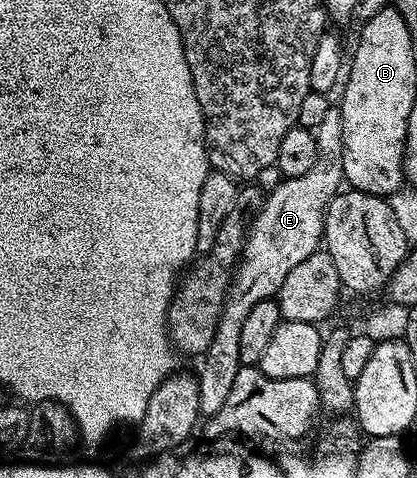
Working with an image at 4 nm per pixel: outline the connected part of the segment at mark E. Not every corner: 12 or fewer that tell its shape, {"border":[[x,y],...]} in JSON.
{"border":[[343,116],[317,160],[267,193],[247,227],[217,332],[196,371],[201,415],[224,406],[240,331],[317,253],[343,187]]}

